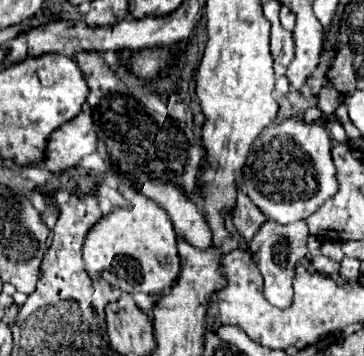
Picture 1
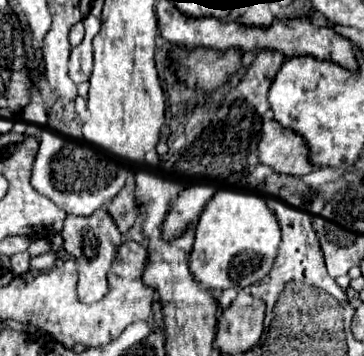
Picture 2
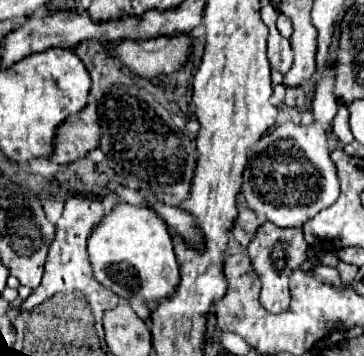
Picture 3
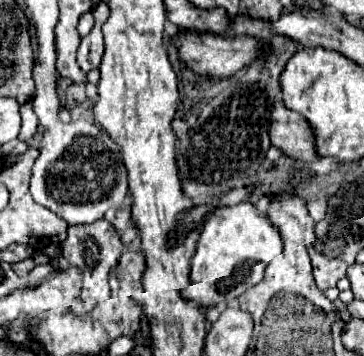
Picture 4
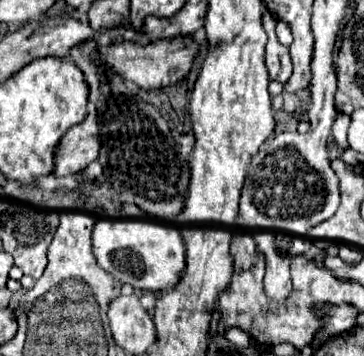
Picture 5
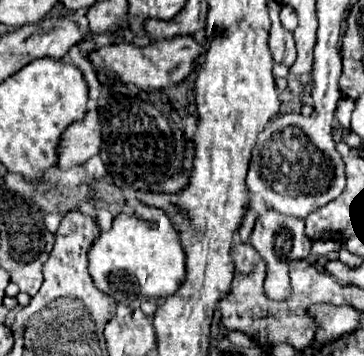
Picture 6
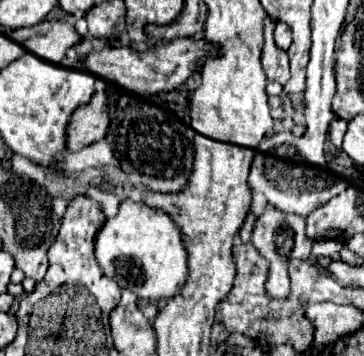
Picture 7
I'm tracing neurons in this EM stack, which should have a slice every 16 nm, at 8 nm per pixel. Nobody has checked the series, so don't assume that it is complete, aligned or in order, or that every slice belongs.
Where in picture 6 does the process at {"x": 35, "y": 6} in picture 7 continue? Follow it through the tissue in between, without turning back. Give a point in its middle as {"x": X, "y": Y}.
{"x": 24, "y": 8}

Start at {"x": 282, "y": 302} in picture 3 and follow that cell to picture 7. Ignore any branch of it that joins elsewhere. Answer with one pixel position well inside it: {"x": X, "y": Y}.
{"x": 280, "y": 237}

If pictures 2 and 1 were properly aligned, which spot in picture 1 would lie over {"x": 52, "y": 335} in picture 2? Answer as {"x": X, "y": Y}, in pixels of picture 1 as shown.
{"x": 317, "y": 337}

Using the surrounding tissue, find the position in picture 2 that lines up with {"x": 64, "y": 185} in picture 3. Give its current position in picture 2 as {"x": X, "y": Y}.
{"x": 295, "y": 196}

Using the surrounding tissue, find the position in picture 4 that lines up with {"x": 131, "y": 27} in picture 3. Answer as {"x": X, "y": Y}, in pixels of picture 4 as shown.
{"x": 239, "y": 25}

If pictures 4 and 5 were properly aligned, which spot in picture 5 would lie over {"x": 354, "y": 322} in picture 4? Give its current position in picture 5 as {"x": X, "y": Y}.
{"x": 4, "y": 312}

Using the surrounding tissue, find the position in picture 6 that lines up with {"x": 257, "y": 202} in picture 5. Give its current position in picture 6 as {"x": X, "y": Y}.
{"x": 263, "y": 178}

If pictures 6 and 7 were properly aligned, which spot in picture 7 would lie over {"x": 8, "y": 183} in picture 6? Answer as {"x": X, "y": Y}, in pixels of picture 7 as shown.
{"x": 14, "y": 165}

